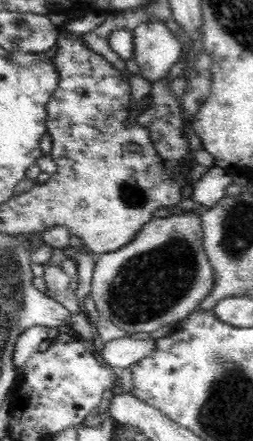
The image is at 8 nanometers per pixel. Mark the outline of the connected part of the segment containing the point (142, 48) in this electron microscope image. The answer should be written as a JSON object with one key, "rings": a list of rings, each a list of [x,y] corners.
{"rings":[[[141,21],[137,27],[132,30],[135,59],[140,66],[139,74],[150,82],[158,82],[167,77],[170,69],[183,55],[183,46],[180,40],[175,36],[170,28],[164,22]]]}

